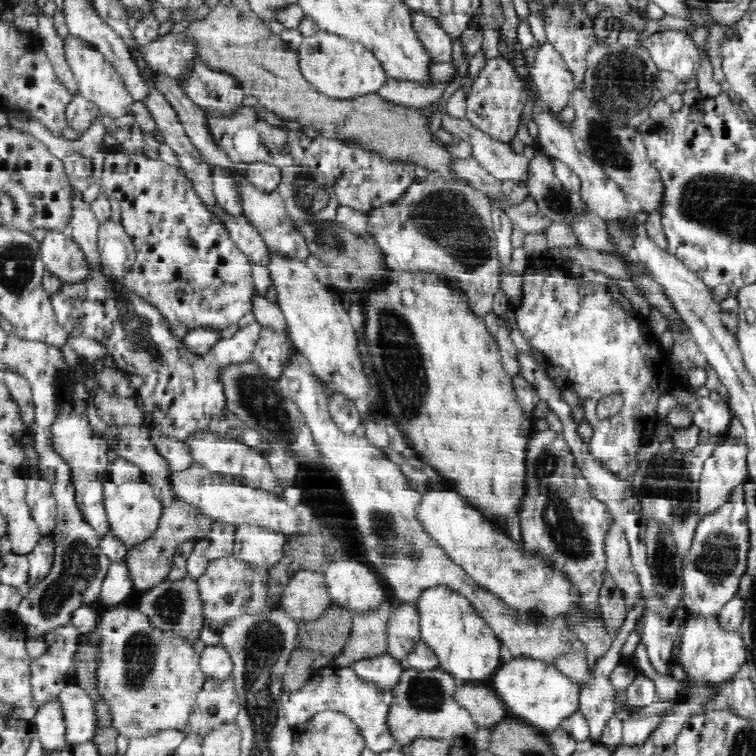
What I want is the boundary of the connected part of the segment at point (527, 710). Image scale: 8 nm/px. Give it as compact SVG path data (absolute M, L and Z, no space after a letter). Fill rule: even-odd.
M518 657L502 662L488 680L488 685L516 720L536 727L544 734L554 731L564 718L578 711L579 687L571 684L558 669L539 660Z

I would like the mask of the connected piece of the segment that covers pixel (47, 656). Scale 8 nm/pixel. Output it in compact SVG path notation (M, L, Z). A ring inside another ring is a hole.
M62 624L56 628L46 630L40 638L44 643L44 652L32 659L32 685L34 686L34 699L36 705L42 705L50 699L57 699L62 690L76 683L76 669L74 669L74 654L78 646L78 638L82 631L70 624Z

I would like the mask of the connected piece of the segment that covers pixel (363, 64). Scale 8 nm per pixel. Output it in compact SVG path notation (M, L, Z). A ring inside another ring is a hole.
M318 31L314 36L304 37L297 49L303 75L320 91L332 98L350 99L370 93L378 93L388 82L381 60L360 41Z

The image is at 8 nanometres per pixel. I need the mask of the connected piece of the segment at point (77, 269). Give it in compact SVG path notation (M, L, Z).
M46 232L40 251L45 270L64 285L86 281L92 274L84 254L68 233Z

